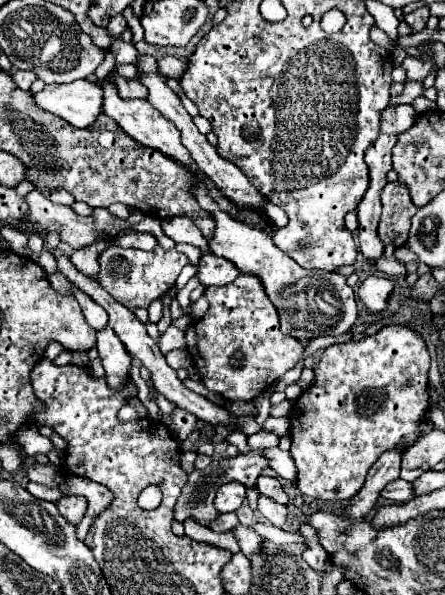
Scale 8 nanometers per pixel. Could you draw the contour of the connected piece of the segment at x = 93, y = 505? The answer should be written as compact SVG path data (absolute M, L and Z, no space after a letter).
M68 476L66 480L62 480L62 486L64 486L64 490L70 490L72 494L84 496L84 498L88 500L86 516L84 516L84 520L76 526L78 540L84 540L90 524L94 522L94 518L112 502L112 494L108 492L106 486L96 484L96 482L92 482L92 480L86 480L86 478L78 478L78 476Z

